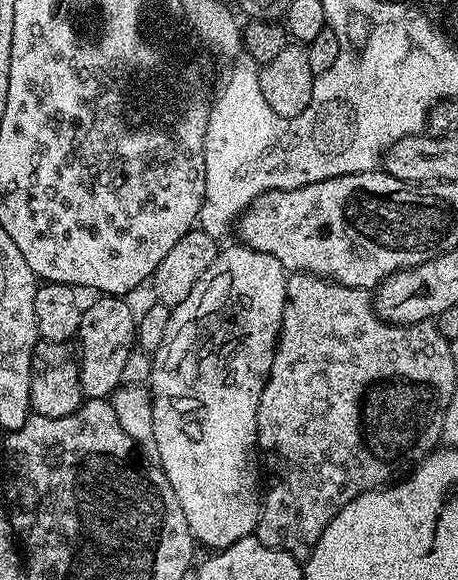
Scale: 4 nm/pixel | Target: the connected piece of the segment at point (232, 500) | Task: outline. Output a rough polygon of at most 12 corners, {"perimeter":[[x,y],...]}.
{"perimeter":[[236,244],[152,355],[194,539],[250,537],[287,271]]}

